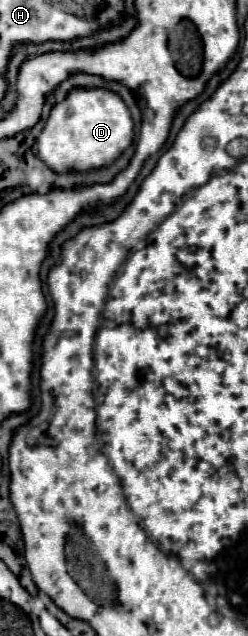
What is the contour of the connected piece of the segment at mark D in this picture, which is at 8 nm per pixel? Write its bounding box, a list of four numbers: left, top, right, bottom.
[36,89,132,171]

